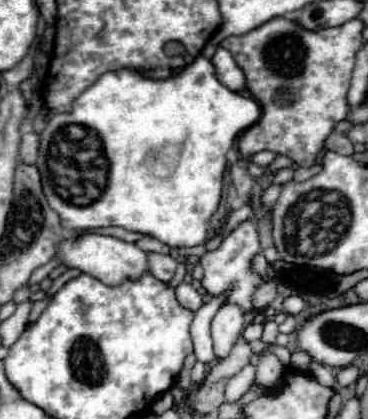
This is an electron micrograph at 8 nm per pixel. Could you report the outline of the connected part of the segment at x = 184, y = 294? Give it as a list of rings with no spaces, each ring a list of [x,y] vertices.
[[[182,282],[178,288],[176,288],[176,298],[178,298],[178,302],[184,306],[184,308],[188,308],[188,310],[198,310],[202,304],[204,304],[204,300],[202,300],[202,294],[198,292],[198,290],[194,290],[190,284],[186,284],[186,282]]]

